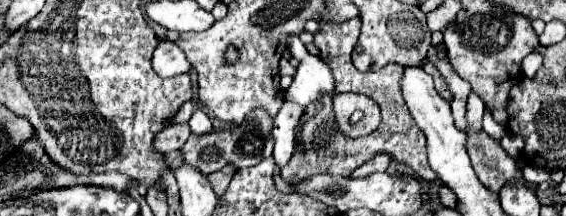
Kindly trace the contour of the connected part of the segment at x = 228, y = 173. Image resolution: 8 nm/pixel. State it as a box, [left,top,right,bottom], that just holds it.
[209,166,237,198]

